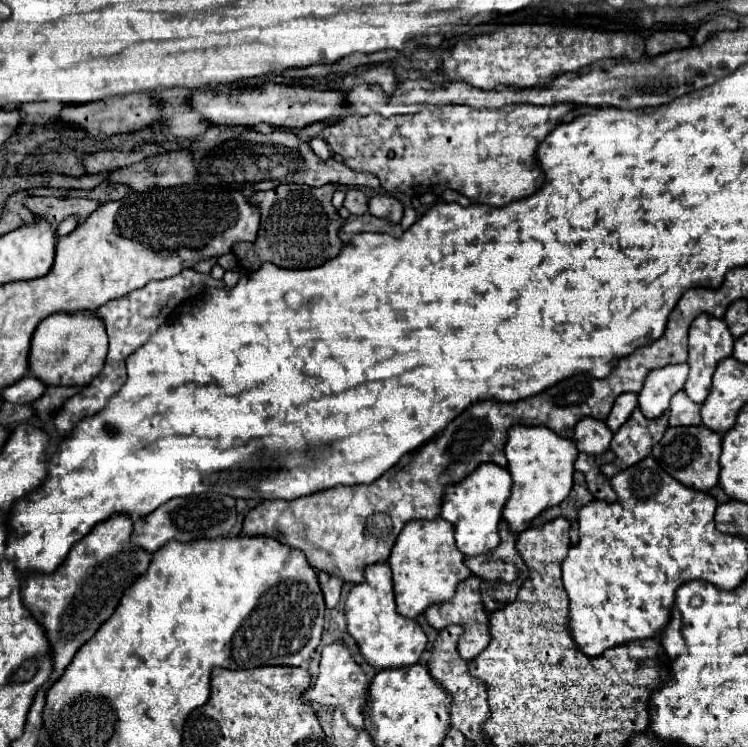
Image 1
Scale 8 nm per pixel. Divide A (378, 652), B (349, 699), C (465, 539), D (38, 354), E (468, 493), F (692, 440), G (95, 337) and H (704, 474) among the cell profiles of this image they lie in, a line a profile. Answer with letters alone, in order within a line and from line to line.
A
B
C E
D G
F H

